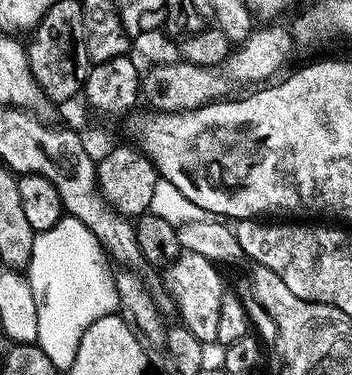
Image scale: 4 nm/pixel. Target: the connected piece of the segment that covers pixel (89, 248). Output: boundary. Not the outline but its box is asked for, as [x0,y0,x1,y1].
[26,215,120,351]

